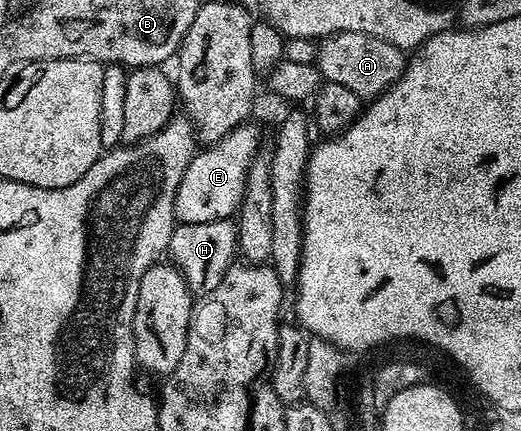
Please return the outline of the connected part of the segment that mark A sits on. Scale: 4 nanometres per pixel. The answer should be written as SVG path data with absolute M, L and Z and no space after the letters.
M337 32L318 41L319 53L313 57L319 75L328 84L346 86L359 96L360 101L370 102L391 88L407 69L408 57L404 49L393 46L373 34Z

